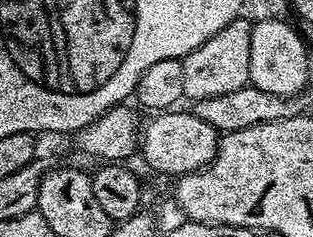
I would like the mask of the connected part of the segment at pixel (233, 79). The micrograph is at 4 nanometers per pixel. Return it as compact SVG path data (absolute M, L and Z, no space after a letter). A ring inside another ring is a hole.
M244 18L231 20L218 30L218 34L214 34L214 38L202 42L198 50L183 57L182 90L189 101L218 98L218 94L230 94L230 90L238 90L249 83L251 33L252 24L249 21L244 21Z

